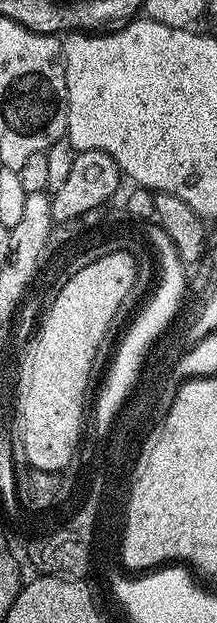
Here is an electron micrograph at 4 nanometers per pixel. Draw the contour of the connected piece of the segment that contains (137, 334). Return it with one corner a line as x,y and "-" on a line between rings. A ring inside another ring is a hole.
157,224
152,225
151,238
149,242
152,251
157,259
159,277
154,285
152,294
146,302
138,309
138,312
122,336
115,354
110,357
107,366
125,366
125,368
136,368
142,371
145,362
143,361
150,352
155,339
157,339
167,328
174,323
179,310
179,304
185,292
185,278
181,274
183,265
177,256
176,246
170,240
168,234
-
177,313
177,314
176,314

